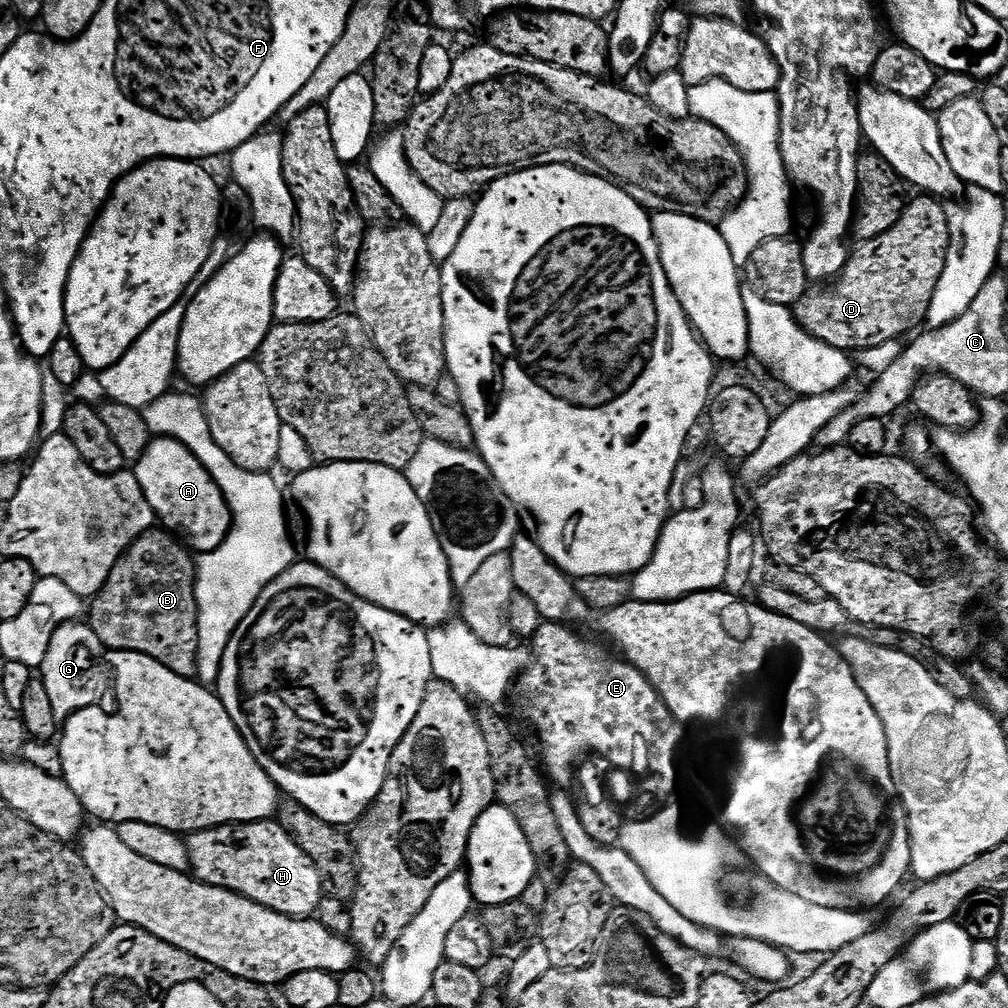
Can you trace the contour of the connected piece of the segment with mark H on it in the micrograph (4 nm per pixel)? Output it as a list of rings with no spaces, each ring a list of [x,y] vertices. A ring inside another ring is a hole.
[[[275,819],[207,828],[191,833],[186,843],[188,867],[195,879],[250,898],[294,920],[315,917],[322,897],[320,874],[314,862],[292,841],[292,835]]]

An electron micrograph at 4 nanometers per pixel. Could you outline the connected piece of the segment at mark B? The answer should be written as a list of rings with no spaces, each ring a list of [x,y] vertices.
[[[153,530],[143,532],[143,534],[132,543],[122,554],[122,558],[118,558],[118,562],[114,566],[114,570],[110,570],[108,581],[97,596],[91,597],[90,600],[90,616],[92,612],[92,620],[90,626],[94,630],[94,634],[98,634],[101,645],[105,649],[113,648],[111,651],[116,654],[126,652],[137,652],[138,654],[146,654],[150,658],[154,658],[154,662],[162,662],[162,666],[166,666],[166,670],[174,670],[174,674],[186,676],[189,678],[196,676],[198,670],[198,610],[196,609],[196,560],[193,553],[175,535],[169,534],[164,530]]]

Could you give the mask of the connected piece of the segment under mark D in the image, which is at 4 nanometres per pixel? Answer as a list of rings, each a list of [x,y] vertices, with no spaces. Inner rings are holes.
[[[920,194],[917,197],[917,200],[909,199],[905,203],[902,218],[898,218],[898,222],[894,222],[886,234],[878,234],[878,238],[855,245],[844,269],[827,287],[809,287],[794,305],[796,321],[805,331],[827,346],[855,354],[862,348],[891,345],[899,336],[912,331],[915,333],[927,321],[934,290],[938,290],[938,278],[942,278],[942,270],[948,265],[950,234],[947,207],[935,196]]]

